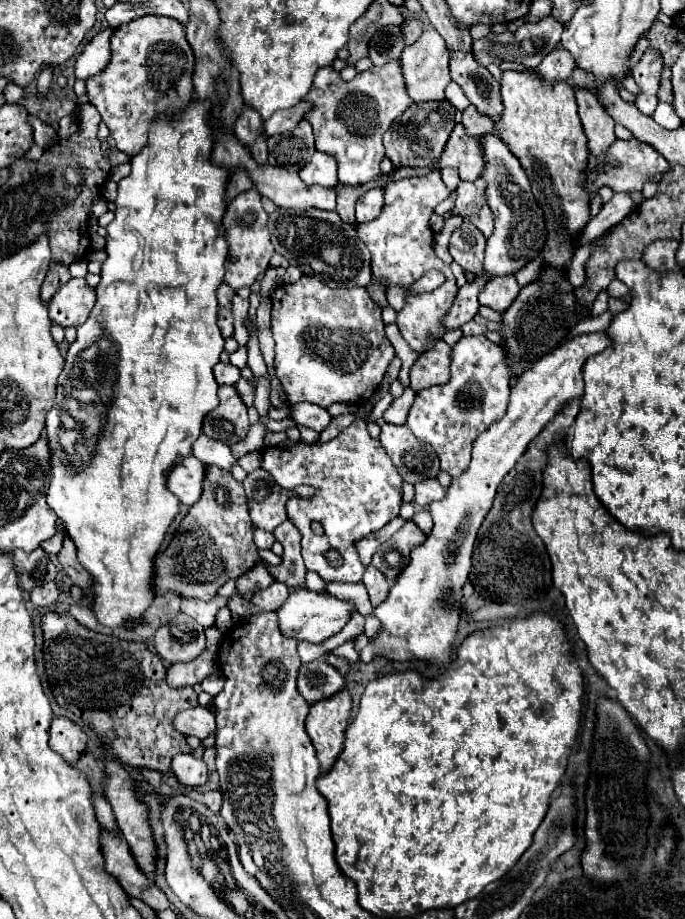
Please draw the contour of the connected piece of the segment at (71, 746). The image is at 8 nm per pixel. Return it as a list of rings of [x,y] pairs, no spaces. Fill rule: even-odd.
[[[56,717],[50,727],[50,749],[60,753],[68,763],[76,763],[86,749],[86,733],[68,717]]]

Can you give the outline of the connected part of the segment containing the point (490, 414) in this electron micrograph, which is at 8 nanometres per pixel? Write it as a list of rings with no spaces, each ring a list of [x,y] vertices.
[[[484,335],[462,337],[452,347],[450,361],[450,381],[420,391],[408,413],[406,425],[418,439],[434,447],[442,471],[458,477],[470,463],[474,439],[506,413],[512,373],[506,365],[506,351],[502,345],[488,341]]]

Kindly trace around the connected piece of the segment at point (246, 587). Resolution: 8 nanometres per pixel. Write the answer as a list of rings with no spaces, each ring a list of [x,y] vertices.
[[[262,563],[262,565],[256,565],[250,573],[244,573],[242,577],[238,577],[238,581],[236,581],[236,589],[238,589],[240,593],[250,591],[250,589],[260,591],[260,589],[266,589],[272,581],[274,581],[274,579],[270,577],[268,569],[266,569],[264,563]]]

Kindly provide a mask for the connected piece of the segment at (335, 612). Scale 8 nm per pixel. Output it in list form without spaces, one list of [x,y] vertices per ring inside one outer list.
[[[302,587],[298,591],[292,591],[290,597],[284,601],[284,605],[276,613],[278,613],[280,629],[286,637],[294,637],[296,641],[320,643],[320,641],[336,635],[338,631],[342,631],[342,627],[350,621],[354,611],[356,611],[356,607],[350,601],[338,599],[330,593],[318,593],[318,591],[310,591],[310,589]]]

